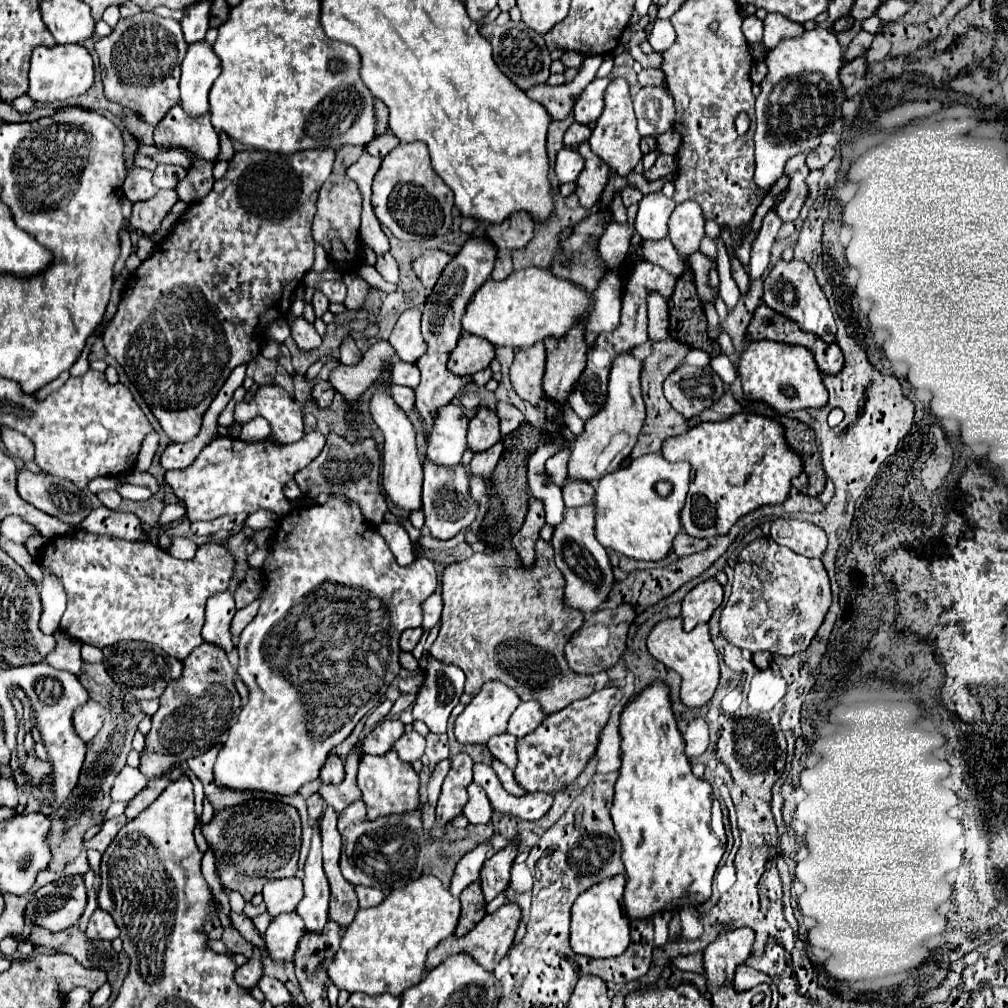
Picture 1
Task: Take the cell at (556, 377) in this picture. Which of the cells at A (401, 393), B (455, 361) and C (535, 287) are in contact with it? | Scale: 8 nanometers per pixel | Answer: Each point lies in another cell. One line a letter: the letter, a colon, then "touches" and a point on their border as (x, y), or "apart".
A: apart
B: apart
C: touches (567, 332)

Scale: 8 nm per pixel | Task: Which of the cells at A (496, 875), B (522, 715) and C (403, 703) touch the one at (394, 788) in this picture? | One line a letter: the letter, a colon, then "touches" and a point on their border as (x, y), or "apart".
A: apart
B: apart
C: apart

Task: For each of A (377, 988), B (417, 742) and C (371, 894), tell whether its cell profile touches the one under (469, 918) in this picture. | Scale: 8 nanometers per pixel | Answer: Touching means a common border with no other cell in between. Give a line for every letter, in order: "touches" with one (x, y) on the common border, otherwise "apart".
A: touches (459, 915)
B: apart
C: apart

